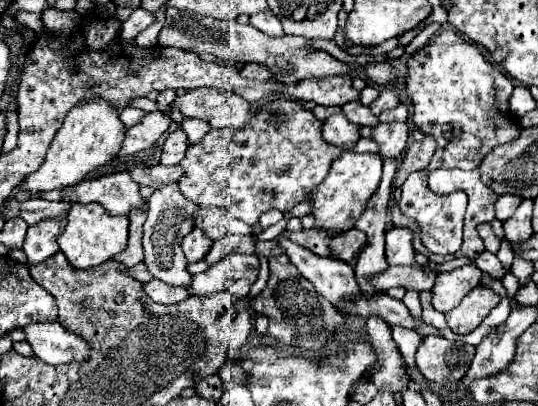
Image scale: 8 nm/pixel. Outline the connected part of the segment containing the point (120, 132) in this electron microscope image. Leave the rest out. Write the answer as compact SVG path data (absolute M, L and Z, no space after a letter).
M90 100L84 106L76 106L64 120L64 126L54 136L44 164L26 180L20 184L20 190L30 192L32 196L38 196L40 192L48 190L60 190L74 186L76 182L82 182L92 170L104 166L118 154L120 144L124 140L124 124L120 122L120 114L116 108L112 108L108 102L102 100Z

